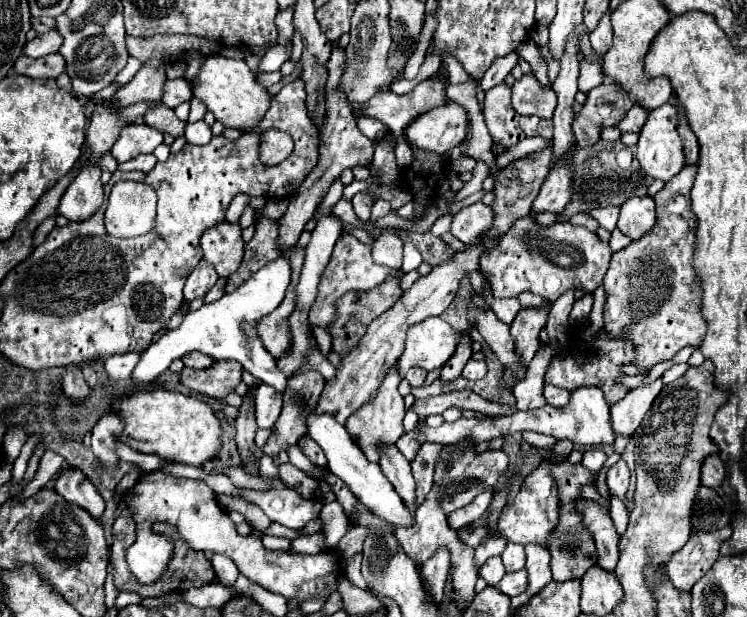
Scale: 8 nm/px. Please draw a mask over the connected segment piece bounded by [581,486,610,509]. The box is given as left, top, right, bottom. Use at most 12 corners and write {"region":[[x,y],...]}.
{"region":[[584,486],[581,489],[583,498],[598,502],[609,509],[609,500],[604,499],[595,486]]}

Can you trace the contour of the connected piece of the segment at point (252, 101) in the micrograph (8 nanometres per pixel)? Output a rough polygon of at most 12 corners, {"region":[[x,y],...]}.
{"region":[[203,60],[193,94],[227,128],[255,128],[271,104],[243,60]]}

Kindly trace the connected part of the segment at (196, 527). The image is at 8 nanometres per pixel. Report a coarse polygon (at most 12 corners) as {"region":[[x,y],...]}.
{"region":[[147,472],[121,494],[137,530],[167,522],[287,600],[337,590],[335,552],[271,552],[201,480]]}

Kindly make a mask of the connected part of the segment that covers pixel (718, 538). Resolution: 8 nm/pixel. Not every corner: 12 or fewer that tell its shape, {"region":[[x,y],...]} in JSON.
{"region":[[731,526],[691,534],[665,566],[677,590],[691,592],[717,562]]}

